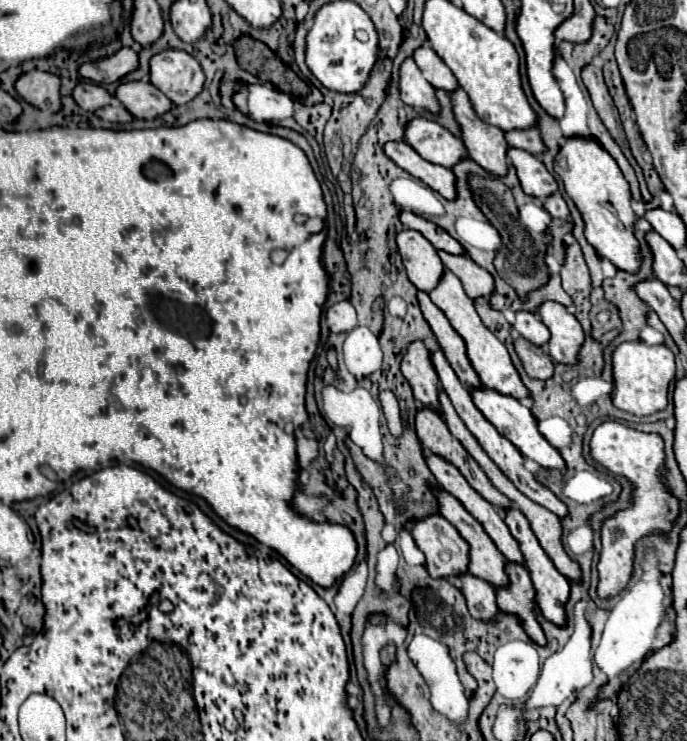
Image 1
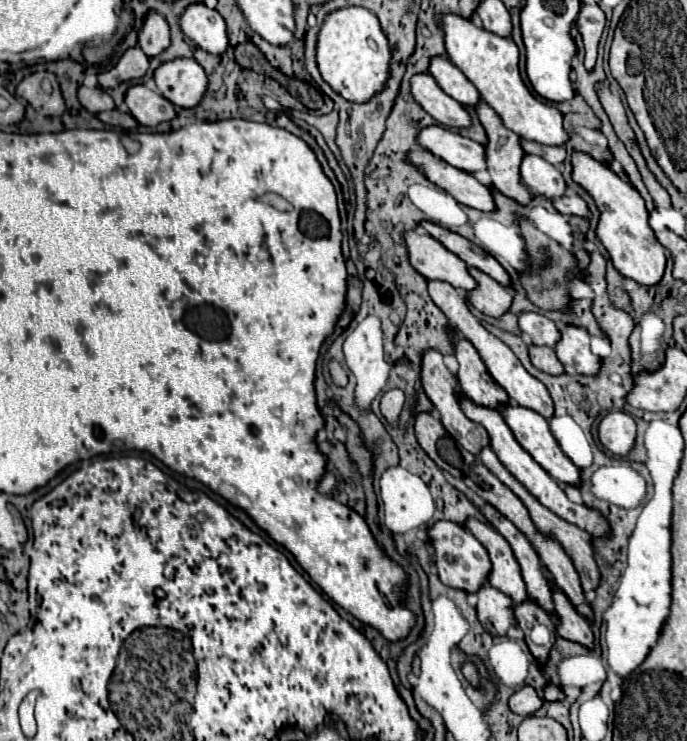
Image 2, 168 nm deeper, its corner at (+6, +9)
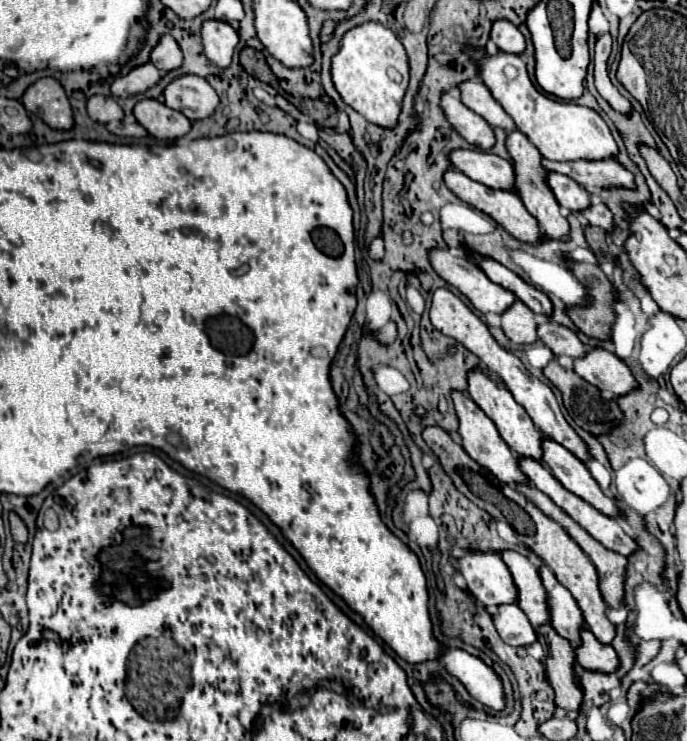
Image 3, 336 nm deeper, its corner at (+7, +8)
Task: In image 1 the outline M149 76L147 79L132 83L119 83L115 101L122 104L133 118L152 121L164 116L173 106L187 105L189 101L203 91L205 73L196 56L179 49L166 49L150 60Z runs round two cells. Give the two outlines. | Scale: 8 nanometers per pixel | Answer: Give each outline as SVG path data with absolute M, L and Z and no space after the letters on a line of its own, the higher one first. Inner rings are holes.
M166 49L150 60L148 81L158 88L173 106L187 105L203 91L205 73L196 56L179 49Z
M148 79L119 83L115 101L122 104L133 118L152 121L173 109L173 103Z

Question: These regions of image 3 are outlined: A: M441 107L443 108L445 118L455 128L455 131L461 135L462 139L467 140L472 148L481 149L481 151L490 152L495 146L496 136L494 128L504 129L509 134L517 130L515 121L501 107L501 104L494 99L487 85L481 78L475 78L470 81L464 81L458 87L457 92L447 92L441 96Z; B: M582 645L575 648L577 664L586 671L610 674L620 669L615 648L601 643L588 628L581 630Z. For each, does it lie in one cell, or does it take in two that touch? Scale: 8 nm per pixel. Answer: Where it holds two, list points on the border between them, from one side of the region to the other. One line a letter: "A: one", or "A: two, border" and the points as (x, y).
A: two, border (456, 92), (466, 106), (480, 114), (494, 127)
B: one

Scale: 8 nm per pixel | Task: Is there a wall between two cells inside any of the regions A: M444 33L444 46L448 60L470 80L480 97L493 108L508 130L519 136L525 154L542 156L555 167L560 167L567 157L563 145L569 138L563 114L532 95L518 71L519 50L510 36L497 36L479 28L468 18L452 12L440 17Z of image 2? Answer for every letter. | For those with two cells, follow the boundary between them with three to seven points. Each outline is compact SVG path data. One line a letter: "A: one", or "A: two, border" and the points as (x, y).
A: two, border (519, 137), (551, 146), (562, 147)

